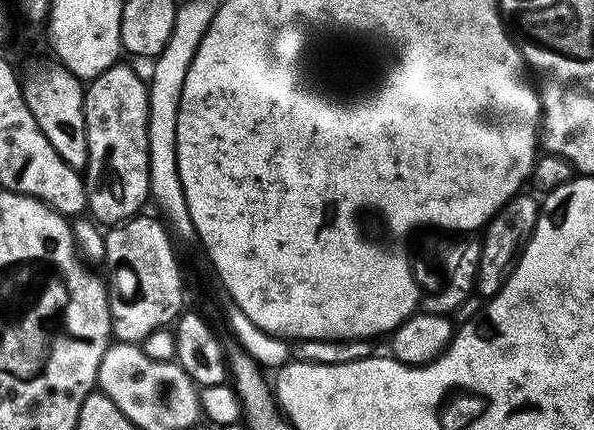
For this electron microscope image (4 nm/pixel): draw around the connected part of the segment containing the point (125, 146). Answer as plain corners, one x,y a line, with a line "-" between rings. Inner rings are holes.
117,64
85,87
87,143
89,155
88,172
96,178
85,179
88,210
93,221
103,227
121,226
131,218
141,215
151,201
149,170
149,116
150,88
147,79
141,78
130,66

